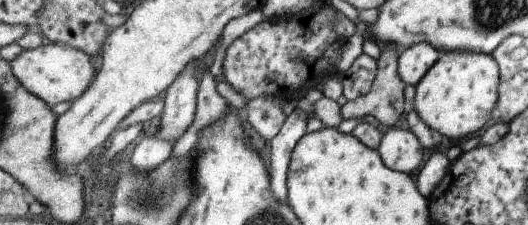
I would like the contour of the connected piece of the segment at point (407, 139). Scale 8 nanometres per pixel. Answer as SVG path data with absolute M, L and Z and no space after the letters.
M401 127L385 128L378 152L387 167L401 173L415 173L425 161L425 147L414 132Z

